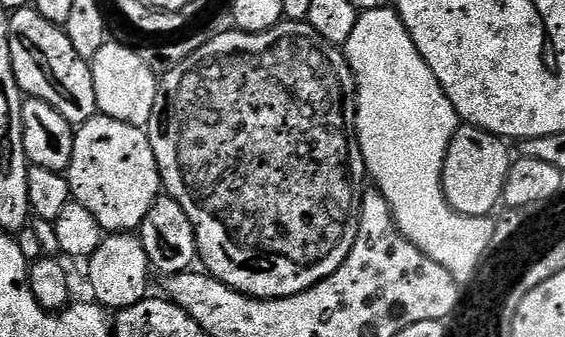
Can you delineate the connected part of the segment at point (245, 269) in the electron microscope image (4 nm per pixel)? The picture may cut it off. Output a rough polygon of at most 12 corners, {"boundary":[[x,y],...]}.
{"boundary":[[228,29],[144,130],[198,259],[283,299],[344,265],[349,61]]}

